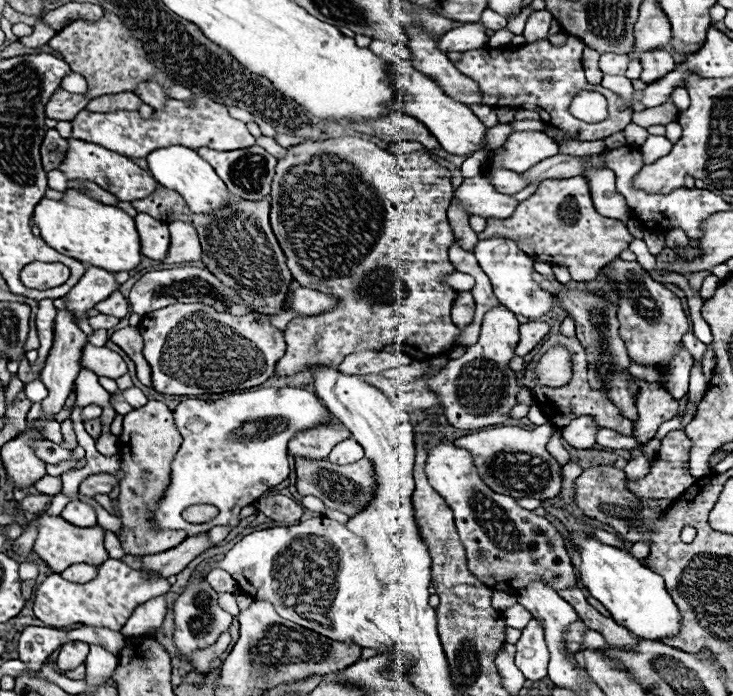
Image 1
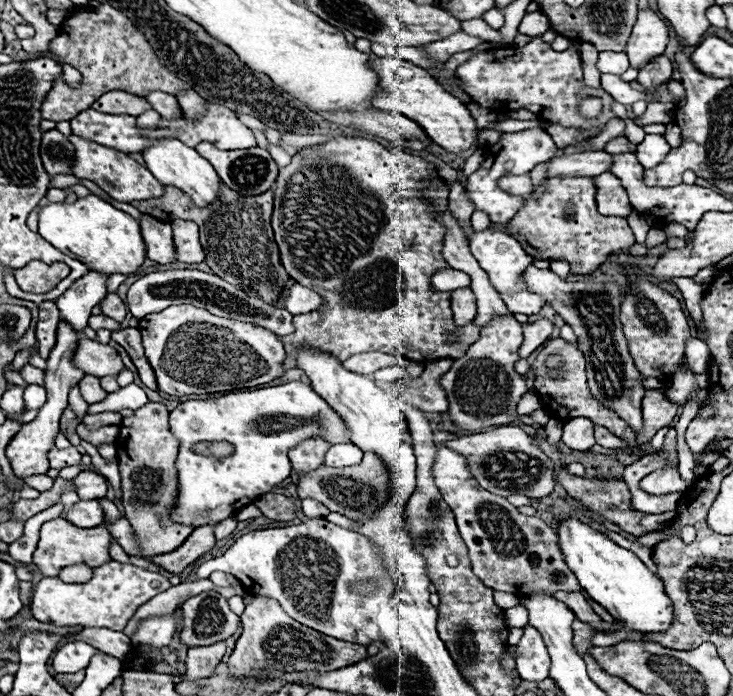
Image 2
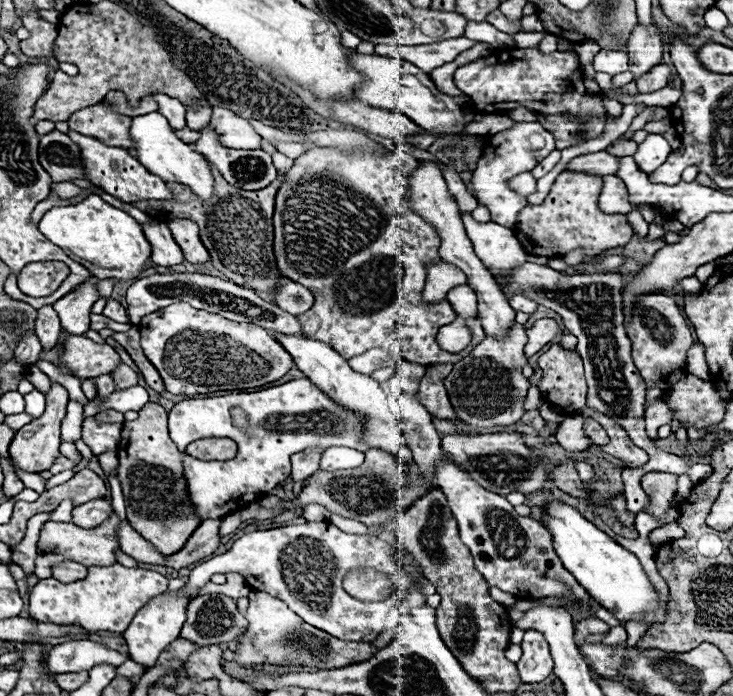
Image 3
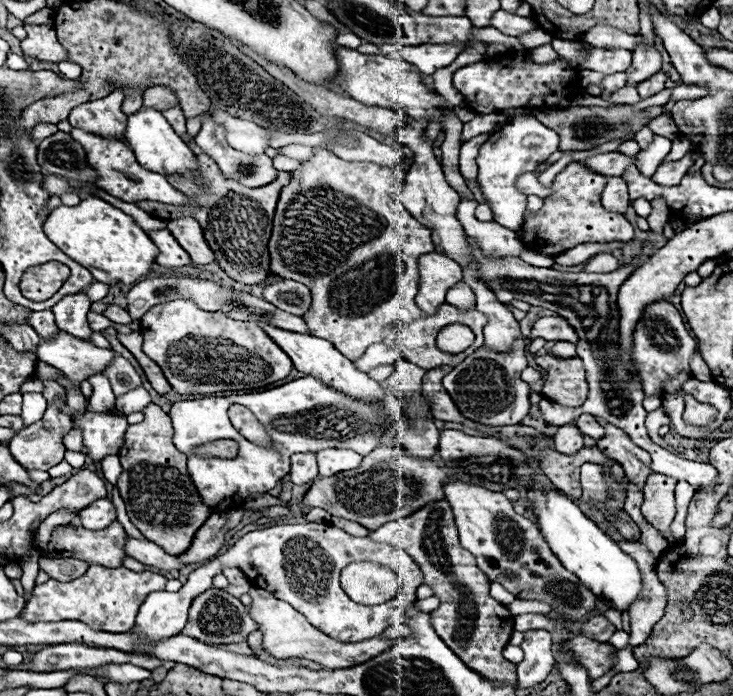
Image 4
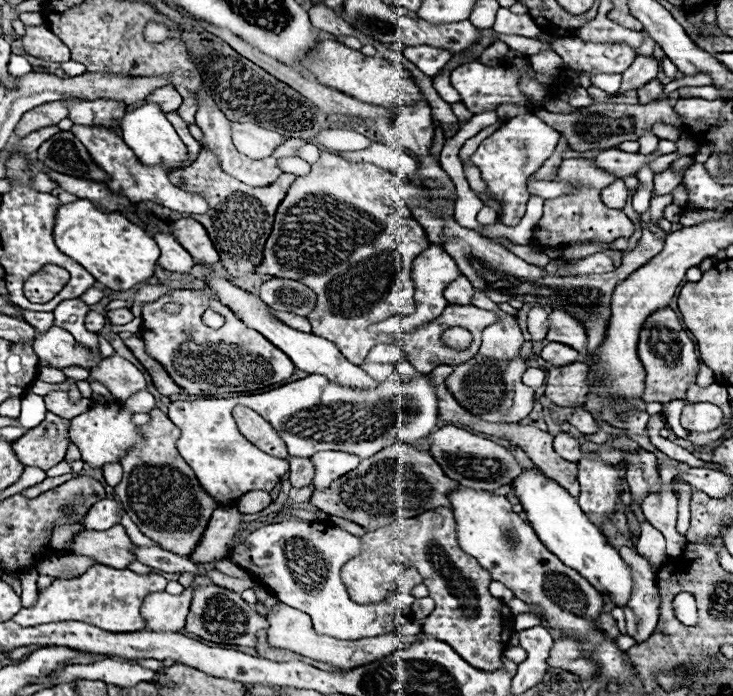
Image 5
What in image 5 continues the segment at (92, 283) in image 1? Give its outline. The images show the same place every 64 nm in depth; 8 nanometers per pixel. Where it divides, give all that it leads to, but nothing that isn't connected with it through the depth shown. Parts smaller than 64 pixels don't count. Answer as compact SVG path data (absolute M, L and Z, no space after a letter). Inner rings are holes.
M72 298L72 300L64 300L62 304L58 304L54 308L54 324L58 328L68 330L78 344L82 344L84 348L96 348L98 350L98 334L86 330L84 326L84 318L86 312L90 312L90 306L84 304L80 298Z

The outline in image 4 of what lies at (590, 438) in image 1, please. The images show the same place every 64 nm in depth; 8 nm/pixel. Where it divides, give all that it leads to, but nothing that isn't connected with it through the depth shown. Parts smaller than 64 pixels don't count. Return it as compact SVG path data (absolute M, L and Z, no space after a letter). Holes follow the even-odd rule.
M568 422L560 426L560 430L554 434L554 446L562 454L576 454L580 448L584 448L584 438L576 422Z

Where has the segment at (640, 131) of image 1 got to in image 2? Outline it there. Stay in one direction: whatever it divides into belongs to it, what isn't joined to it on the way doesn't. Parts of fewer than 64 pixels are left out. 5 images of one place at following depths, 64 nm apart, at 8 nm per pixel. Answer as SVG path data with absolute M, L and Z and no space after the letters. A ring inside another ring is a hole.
M626 120L626 132L624 132L624 136L626 136L632 144L640 144L640 142L644 140L646 132L644 132L640 126L636 126L632 120Z

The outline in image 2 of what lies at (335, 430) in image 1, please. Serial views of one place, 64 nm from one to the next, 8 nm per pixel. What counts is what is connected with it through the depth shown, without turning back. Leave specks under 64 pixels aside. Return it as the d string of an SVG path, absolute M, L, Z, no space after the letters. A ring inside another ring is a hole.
M310 438L310 440L304 440L298 446L294 446L288 452L288 456L290 456L294 470L298 474L304 474L304 472L310 472L310 470L318 468L320 464L324 464L324 456L326 456L328 448L330 448L330 442L326 442L324 438Z

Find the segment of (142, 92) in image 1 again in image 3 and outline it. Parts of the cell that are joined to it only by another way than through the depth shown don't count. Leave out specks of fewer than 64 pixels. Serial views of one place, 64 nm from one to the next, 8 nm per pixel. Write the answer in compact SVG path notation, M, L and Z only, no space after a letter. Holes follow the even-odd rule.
M156 94L154 100L158 102L158 110L168 118L172 128L182 128L186 124L186 120L184 120L186 108L180 100L176 100L172 96L166 96L166 94Z

